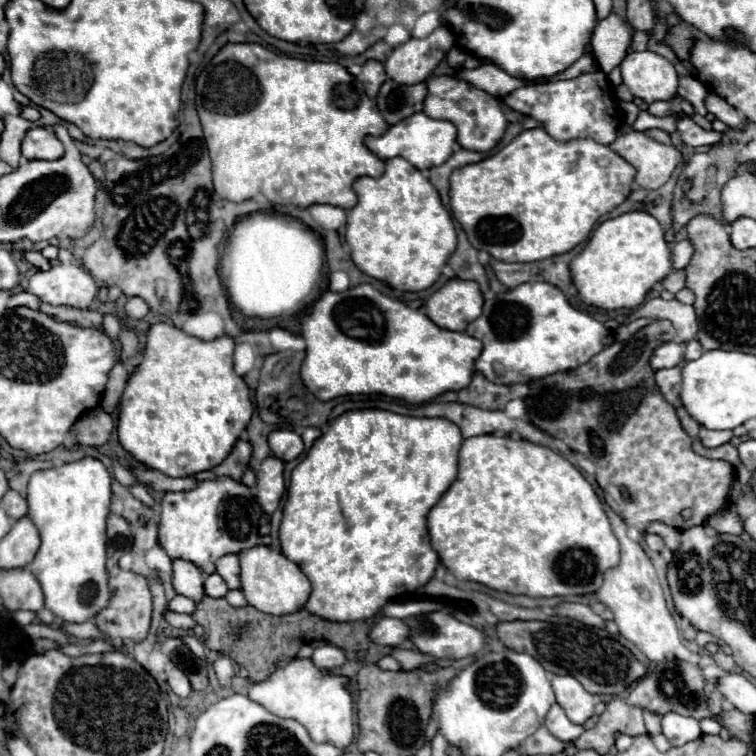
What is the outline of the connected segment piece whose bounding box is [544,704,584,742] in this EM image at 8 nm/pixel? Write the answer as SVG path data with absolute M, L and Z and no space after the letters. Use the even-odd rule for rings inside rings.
M554 704L550 708L544 724L552 732L552 736L556 736L558 740L564 740L564 742L572 742L572 740L576 740L584 732L582 726L576 726L576 724L572 724L568 720L568 716L564 714L564 710L558 704Z

